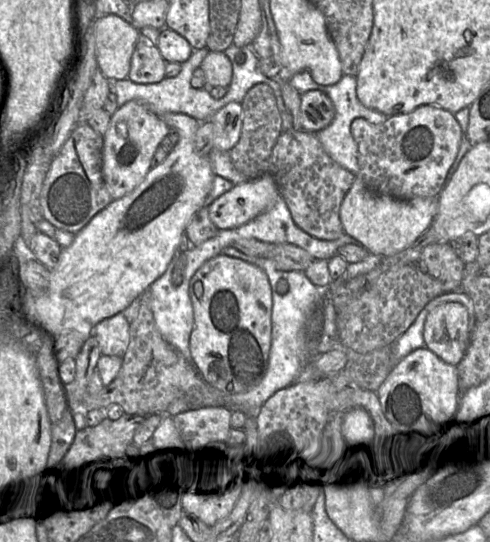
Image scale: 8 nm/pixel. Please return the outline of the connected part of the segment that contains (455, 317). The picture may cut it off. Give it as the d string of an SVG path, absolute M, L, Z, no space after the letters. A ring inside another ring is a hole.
M449 302L440 304L426 317L425 348L447 364L457 366L470 344L471 332L471 319L464 306Z

